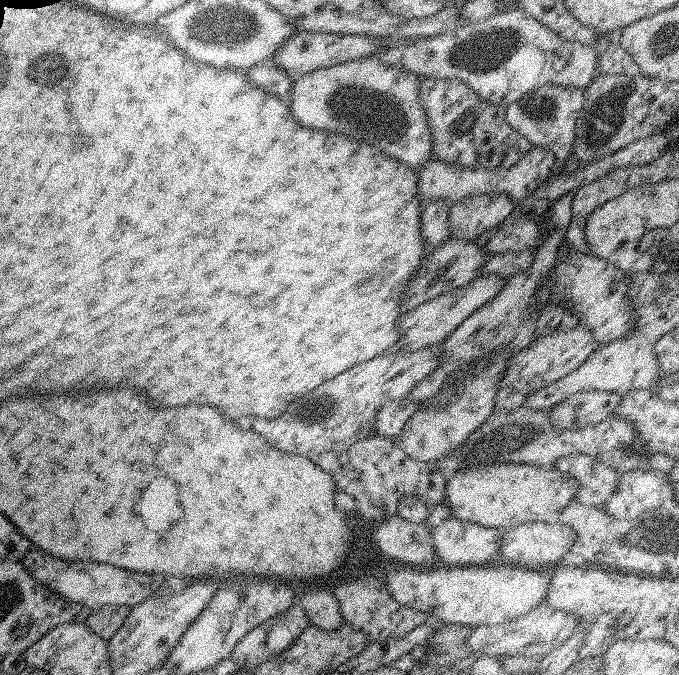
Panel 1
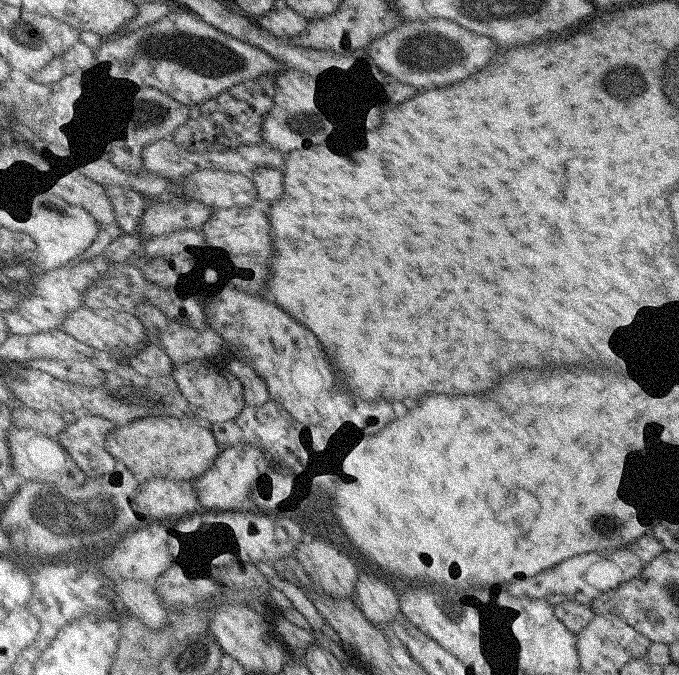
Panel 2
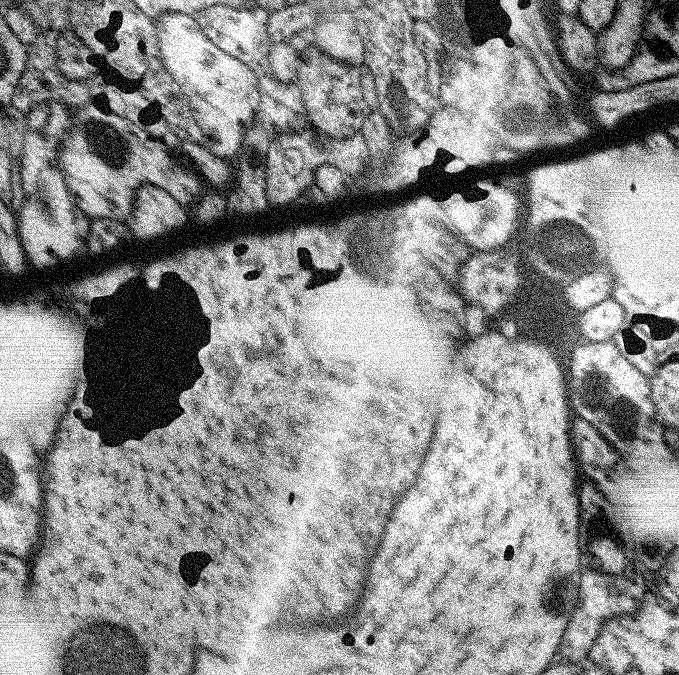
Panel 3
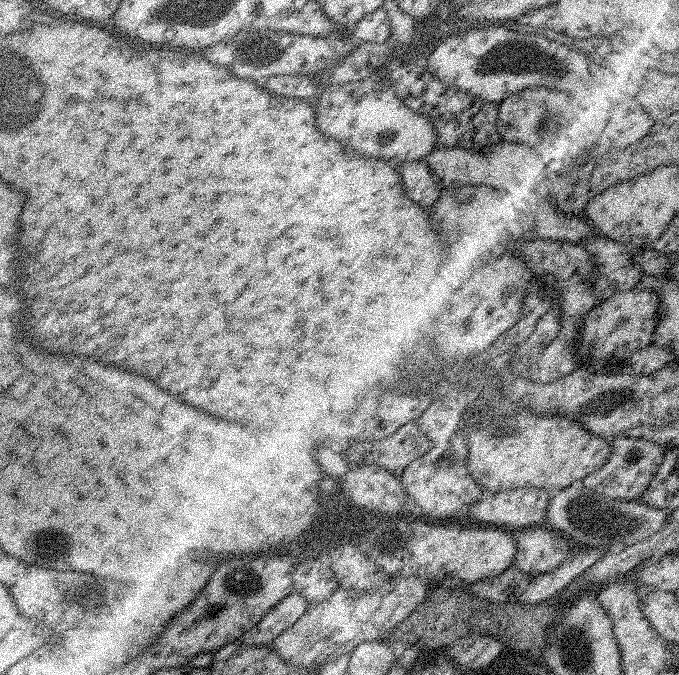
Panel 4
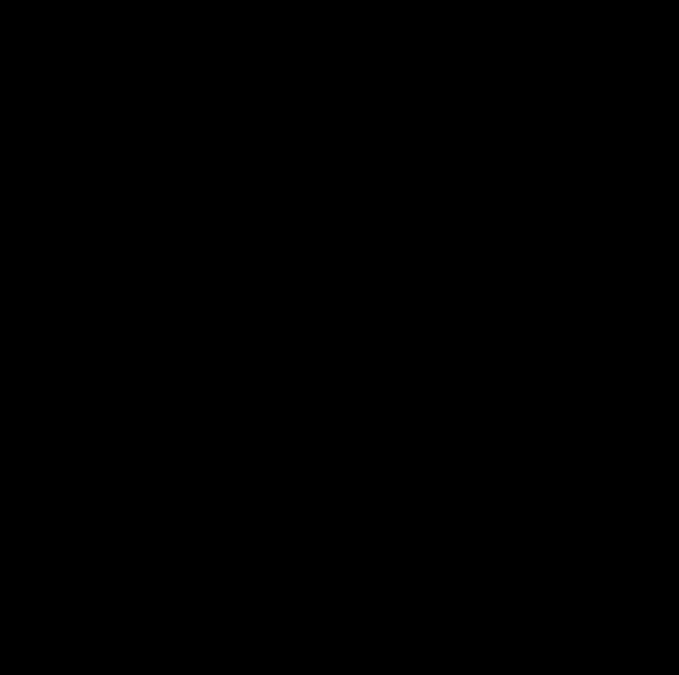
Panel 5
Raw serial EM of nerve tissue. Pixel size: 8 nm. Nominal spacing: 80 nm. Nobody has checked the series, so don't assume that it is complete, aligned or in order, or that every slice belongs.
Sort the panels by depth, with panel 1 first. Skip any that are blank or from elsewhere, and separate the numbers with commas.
1, 2, 4, 3

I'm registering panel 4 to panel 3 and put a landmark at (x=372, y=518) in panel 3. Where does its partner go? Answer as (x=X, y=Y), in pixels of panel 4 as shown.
(x=139, y=352)

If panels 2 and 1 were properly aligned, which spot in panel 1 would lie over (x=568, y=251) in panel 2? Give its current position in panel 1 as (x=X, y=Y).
(x=108, y=261)

